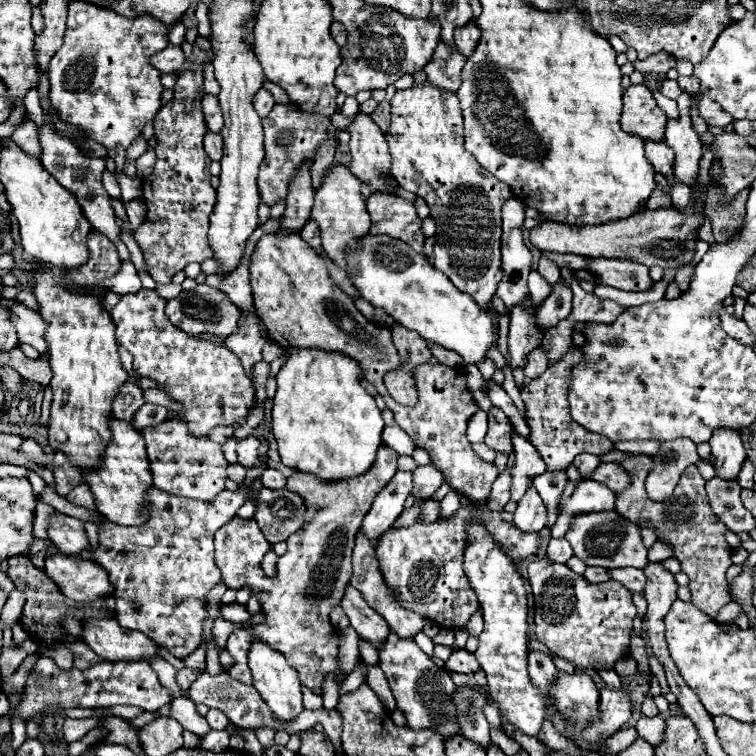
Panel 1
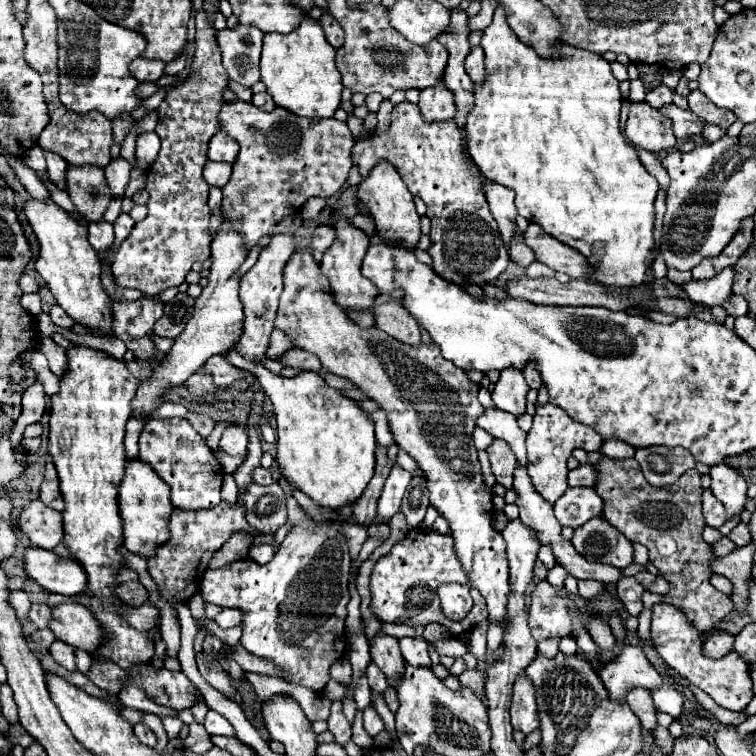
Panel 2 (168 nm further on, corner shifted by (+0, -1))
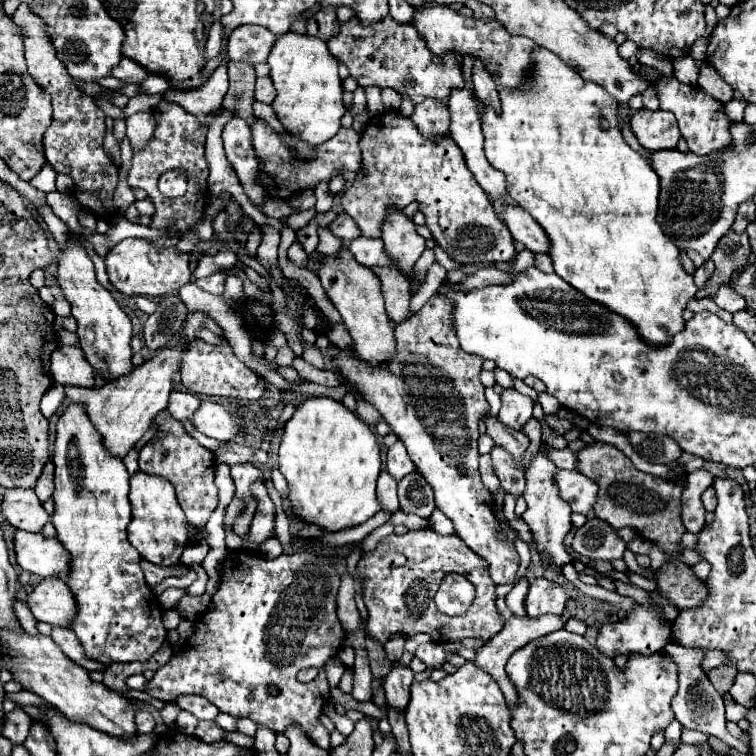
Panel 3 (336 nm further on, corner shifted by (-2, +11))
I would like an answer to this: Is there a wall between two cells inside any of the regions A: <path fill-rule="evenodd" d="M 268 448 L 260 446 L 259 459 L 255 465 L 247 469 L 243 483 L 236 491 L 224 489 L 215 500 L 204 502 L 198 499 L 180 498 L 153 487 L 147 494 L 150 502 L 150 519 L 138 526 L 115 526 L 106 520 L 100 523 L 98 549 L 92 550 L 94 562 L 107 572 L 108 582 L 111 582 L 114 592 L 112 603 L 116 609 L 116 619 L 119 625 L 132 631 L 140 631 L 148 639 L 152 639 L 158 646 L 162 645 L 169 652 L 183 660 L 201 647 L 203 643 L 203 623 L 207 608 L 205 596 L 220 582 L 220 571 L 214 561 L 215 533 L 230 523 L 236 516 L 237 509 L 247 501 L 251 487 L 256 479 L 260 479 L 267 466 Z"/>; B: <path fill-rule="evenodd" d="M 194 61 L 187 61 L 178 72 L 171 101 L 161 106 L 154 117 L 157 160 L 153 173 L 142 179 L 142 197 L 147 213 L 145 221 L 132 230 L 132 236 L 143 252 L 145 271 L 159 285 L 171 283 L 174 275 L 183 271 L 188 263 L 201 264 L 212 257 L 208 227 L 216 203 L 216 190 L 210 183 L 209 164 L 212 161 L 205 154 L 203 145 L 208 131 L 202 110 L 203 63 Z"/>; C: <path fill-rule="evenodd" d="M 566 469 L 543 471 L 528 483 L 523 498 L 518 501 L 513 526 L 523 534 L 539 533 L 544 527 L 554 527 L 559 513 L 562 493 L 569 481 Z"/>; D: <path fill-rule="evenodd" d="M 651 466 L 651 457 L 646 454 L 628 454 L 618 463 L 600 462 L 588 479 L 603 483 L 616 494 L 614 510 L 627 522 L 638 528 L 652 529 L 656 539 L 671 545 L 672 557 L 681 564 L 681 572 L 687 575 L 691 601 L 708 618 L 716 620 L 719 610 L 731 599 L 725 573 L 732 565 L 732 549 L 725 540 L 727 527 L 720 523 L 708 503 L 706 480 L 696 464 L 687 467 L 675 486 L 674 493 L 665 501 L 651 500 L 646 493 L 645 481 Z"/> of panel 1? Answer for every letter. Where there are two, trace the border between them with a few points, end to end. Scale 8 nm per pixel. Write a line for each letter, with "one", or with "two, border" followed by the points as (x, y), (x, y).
A: one
B: one
C: two, border (531, 481), (547, 510), (544, 524), (546, 526)
D: two, border (617, 464), (628, 474), (629, 482), (626, 487), (616, 494)

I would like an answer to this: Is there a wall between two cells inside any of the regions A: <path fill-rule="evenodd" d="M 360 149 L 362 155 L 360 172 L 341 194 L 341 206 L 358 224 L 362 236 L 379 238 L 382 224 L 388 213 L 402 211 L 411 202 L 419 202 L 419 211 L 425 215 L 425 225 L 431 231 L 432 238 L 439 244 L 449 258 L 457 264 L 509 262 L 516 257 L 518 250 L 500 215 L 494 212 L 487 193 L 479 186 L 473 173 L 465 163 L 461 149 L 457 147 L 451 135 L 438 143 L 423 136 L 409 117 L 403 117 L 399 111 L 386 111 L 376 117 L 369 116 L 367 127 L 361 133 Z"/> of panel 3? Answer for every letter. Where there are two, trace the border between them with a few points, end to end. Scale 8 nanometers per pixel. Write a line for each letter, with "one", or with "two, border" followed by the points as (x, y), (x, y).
A: one

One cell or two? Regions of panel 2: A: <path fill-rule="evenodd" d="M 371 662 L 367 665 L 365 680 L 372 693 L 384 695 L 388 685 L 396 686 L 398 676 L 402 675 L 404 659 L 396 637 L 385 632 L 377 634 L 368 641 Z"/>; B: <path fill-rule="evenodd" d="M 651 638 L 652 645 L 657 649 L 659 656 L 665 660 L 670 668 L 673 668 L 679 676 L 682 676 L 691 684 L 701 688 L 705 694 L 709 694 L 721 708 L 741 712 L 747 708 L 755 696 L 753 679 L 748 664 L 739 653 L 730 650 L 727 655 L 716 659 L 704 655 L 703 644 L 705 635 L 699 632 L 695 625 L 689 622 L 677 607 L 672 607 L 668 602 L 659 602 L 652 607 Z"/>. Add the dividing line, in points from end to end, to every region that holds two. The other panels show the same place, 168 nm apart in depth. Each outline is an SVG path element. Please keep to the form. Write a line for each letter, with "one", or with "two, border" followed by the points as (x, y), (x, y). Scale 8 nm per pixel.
A: two, border (371, 661), (386, 677), (388, 684)
B: one

